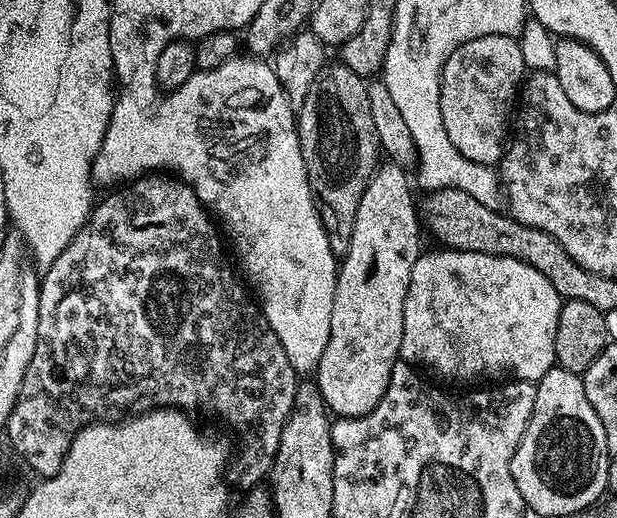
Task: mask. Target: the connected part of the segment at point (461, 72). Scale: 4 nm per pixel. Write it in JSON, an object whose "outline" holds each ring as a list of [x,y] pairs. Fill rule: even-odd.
{"outline":[[[505,35],[478,37],[474,41],[461,43],[454,49],[454,53],[450,53],[440,78],[440,104],[446,137],[454,141],[454,149],[458,149],[462,157],[470,157],[470,161],[489,165],[499,164],[503,159],[510,139],[510,120],[514,115],[514,104],[525,78],[526,68],[519,42]]]}

